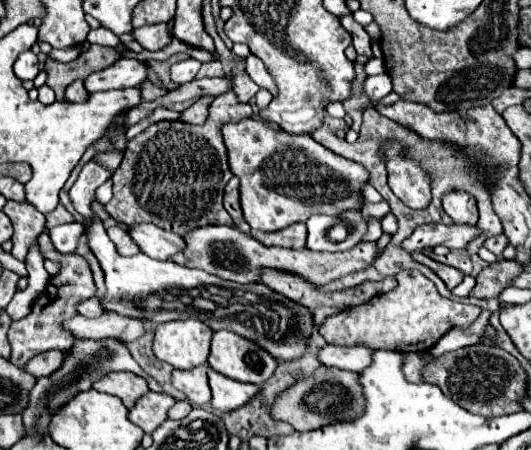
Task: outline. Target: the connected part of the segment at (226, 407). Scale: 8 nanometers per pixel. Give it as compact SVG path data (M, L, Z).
M212 368L208 370L208 380L210 380L210 388L212 388L210 404L214 410L220 410L220 412L238 410L260 392L260 386L236 382L232 378L218 374Z

